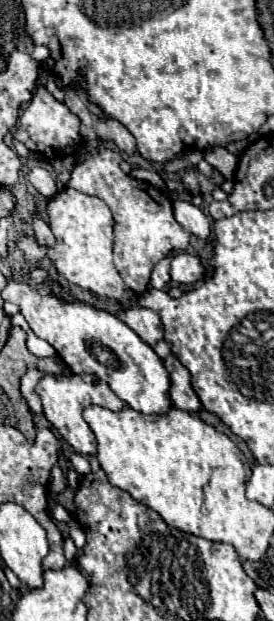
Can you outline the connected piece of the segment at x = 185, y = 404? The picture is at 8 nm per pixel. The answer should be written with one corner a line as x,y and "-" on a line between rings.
176,356
164,358
164,368
170,374
170,400
172,400
172,404
180,410
186,410
186,412
200,410
202,404
190,386
190,374
178,362
178,358

